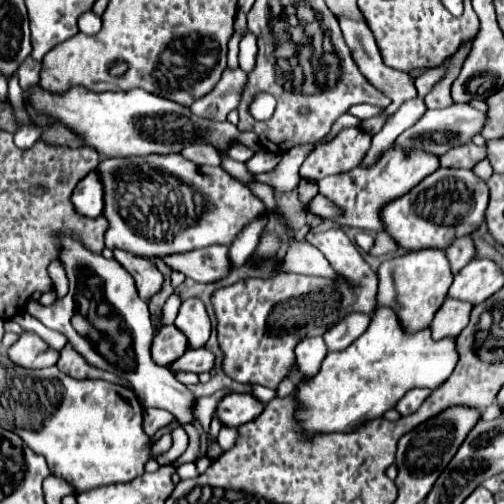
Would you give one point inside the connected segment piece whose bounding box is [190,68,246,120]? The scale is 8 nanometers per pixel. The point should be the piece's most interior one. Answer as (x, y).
(226, 94)

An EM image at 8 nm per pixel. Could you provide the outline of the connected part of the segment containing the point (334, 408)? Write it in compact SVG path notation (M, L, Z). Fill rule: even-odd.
M388 306L376 308L368 330L350 348L346 348L342 352L328 352L328 356L322 362L320 372L314 378L310 378L298 386L298 390L294 394L302 402L302 410L296 412L296 418L300 420L302 428L308 430L310 434L352 432L352 430L360 428L366 420L380 418L386 410L394 408L396 402L408 390L412 390L412 388L430 388L430 390L438 388L442 382L448 380L456 362L458 362L456 338L444 338L444 340L436 342L436 340L432 340L430 328L424 328L416 334L408 334L408 332L404 332L394 310L390 310Z

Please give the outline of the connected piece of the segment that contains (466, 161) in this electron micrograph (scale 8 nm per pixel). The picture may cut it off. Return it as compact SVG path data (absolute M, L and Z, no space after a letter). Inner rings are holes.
M464 144L464 146L456 146L456 148L448 150L444 156L440 156L440 166L472 170L484 158L486 158L486 148L476 146L476 144Z

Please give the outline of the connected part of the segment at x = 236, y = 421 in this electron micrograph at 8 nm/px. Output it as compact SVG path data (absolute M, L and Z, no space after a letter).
M228 394L216 408L222 424L226 426L242 426L248 420L254 420L264 410L264 404L252 394Z

